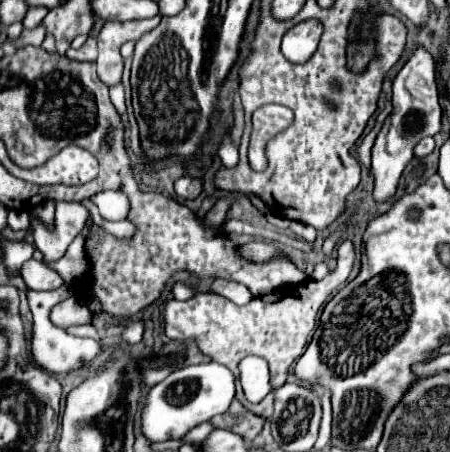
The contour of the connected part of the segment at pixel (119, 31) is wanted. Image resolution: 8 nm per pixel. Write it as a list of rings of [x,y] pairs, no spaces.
[[[161,16],[147,20],[131,20],[131,22],[105,22],[99,32],[99,58],[97,58],[97,76],[107,84],[119,84],[123,72],[123,58],[119,48],[127,40],[137,40],[141,34],[149,32],[159,24]]]

